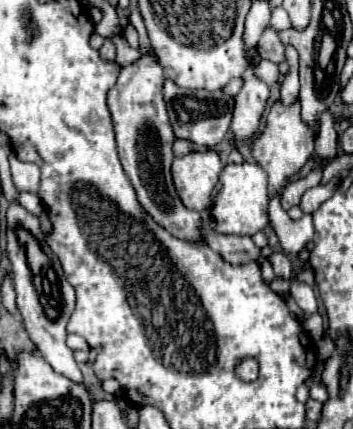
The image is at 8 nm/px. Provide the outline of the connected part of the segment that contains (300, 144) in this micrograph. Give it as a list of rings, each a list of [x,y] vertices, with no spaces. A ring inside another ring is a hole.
[[[277,102],[271,108],[271,112],[267,116],[267,128],[263,130],[263,134],[259,134],[253,140],[253,148],[251,148],[257,164],[261,164],[269,174],[269,196],[273,192],[277,192],[281,182],[291,178],[313,156],[315,132],[317,130],[311,130],[301,122],[299,102],[293,104],[293,106],[283,106],[283,104]]]

